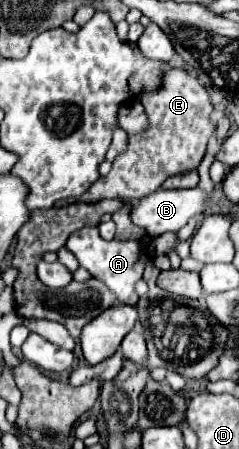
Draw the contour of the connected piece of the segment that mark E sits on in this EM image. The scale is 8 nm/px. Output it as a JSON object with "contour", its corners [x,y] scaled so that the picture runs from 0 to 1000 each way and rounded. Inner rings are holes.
{"contour":[[[699,151],[665,196],[590,209],[582,227],[607,241],[623,281],[582,298],[531,303],[531,330],[481,347],[464,383],[414,396],[322,445],[414,450],[439,441],[498,441],[515,450],[556,450],[665,423],[707,392],[816,379],[849,356],[866,316],[900,298],[900,276],[883,272],[891,232],[874,223],[874,200],[824,174],[799,174],[774,151]]]}

